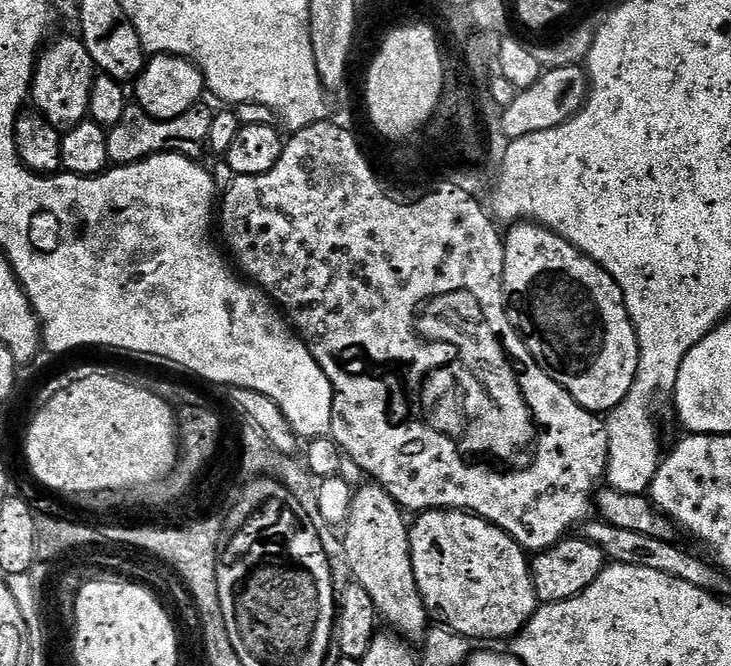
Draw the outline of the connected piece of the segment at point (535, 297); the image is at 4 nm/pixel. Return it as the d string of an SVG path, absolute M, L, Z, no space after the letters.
M517 222L507 231L504 236L504 295L508 301L510 322L523 336L532 357L543 366L546 374L550 374L550 378L554 378L554 382L558 382L558 386L562 386L571 394L574 402L581 404L588 412L597 414L611 412L614 406L618 406L618 402L622 402L622 398L626 398L626 394L630 394L630 386L634 386L634 378L638 374L640 365L640 343L618 282L605 268L598 266L598 262L591 260L585 252L578 251L566 238L562 238L549 228L531 222Z

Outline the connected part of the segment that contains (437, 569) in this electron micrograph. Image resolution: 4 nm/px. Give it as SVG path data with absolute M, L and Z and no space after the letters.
M440 509L419 513L409 527L415 581L429 615L465 639L513 639L536 613L540 603L533 586L529 557L500 527L470 512Z

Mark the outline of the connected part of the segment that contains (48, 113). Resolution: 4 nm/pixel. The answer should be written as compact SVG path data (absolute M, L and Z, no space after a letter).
M64 36L56 41L53 39L41 51L36 61L36 73L32 76L30 93L31 99L36 99L35 111L43 114L50 126L61 130L73 128L89 119L90 90L98 75L94 58L90 58L90 50L86 50L83 40L72 36Z

